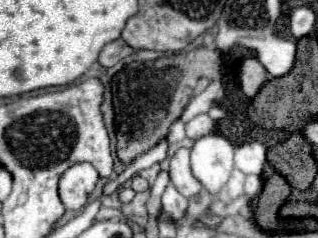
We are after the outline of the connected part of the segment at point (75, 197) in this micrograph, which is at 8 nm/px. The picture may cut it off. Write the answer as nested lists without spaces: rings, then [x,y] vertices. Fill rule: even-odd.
[[[77,163],[69,167],[59,181],[59,197],[71,211],[85,207],[89,193],[95,189],[99,175],[91,163]]]

